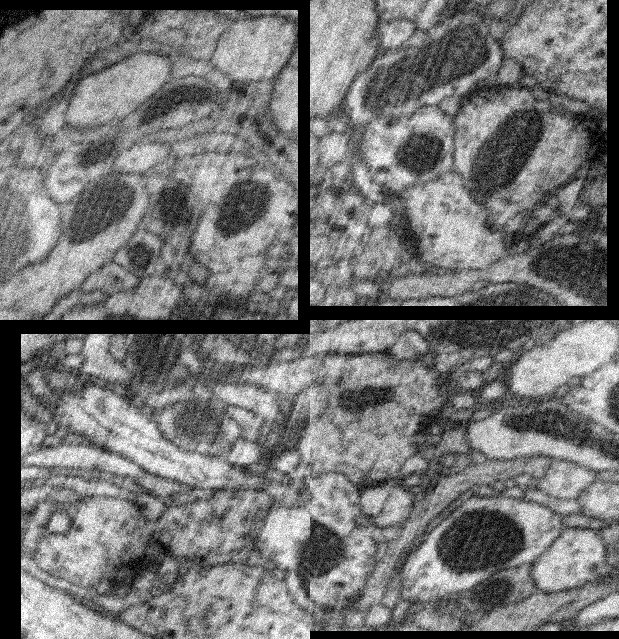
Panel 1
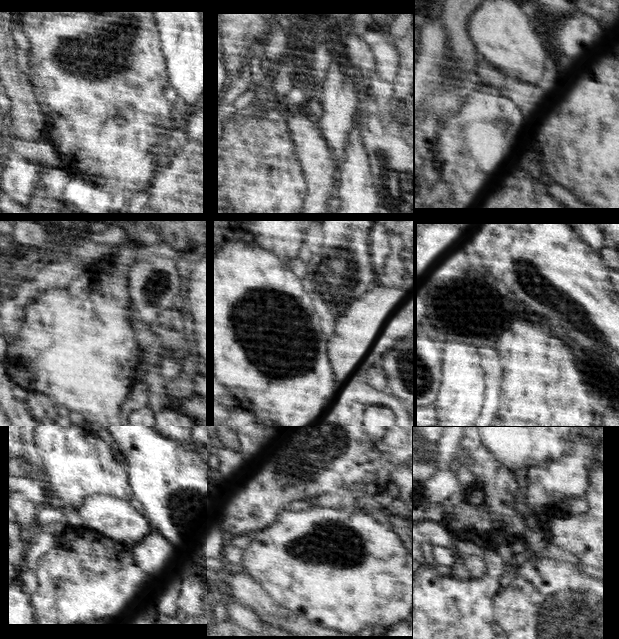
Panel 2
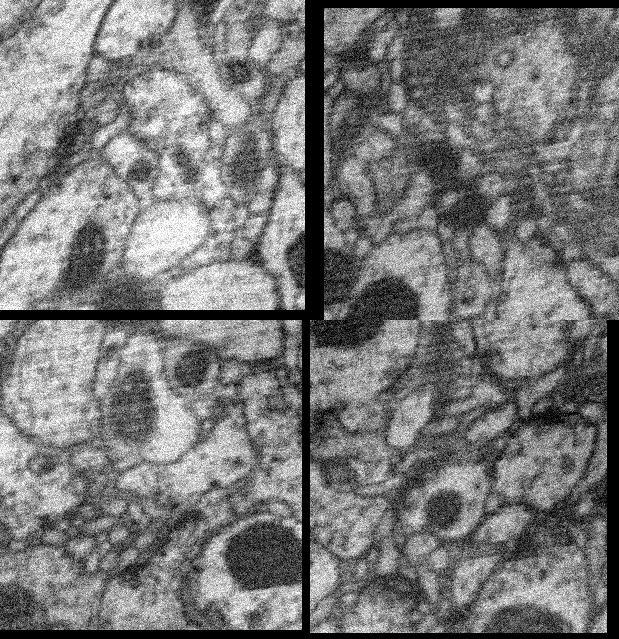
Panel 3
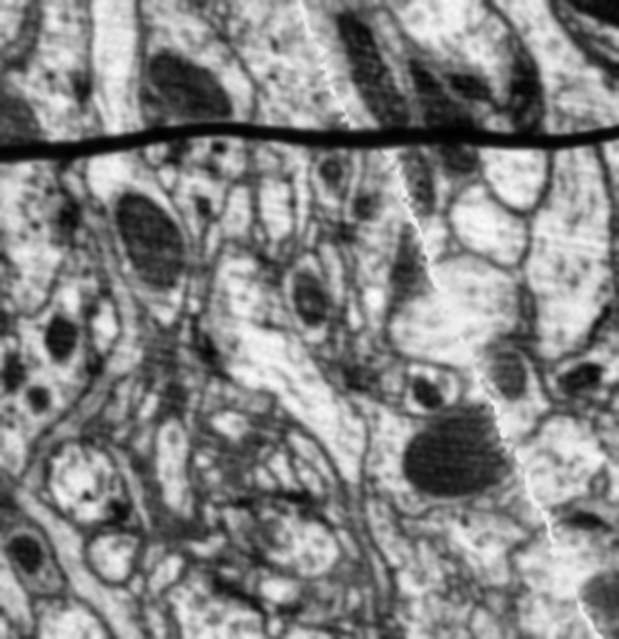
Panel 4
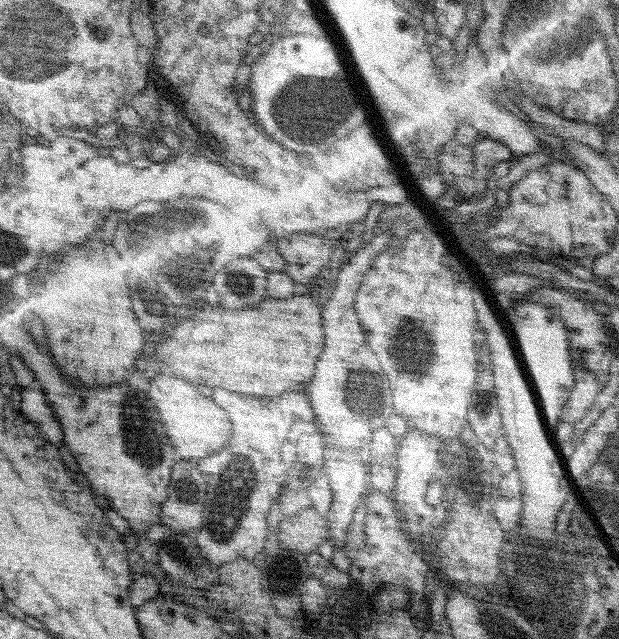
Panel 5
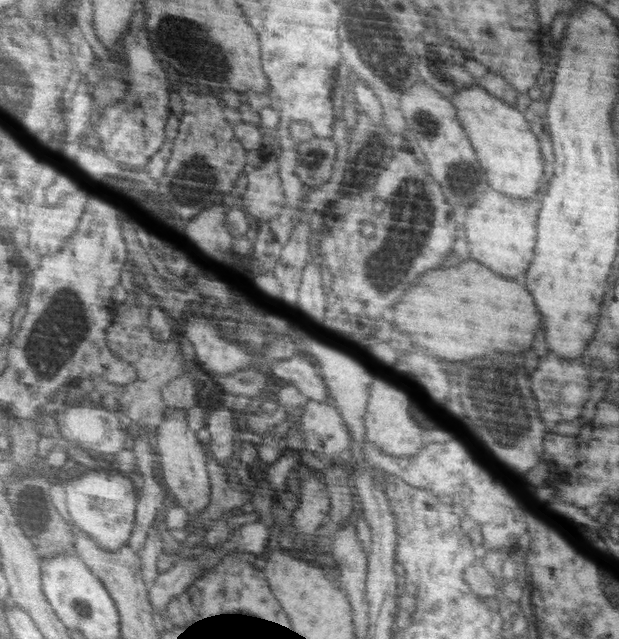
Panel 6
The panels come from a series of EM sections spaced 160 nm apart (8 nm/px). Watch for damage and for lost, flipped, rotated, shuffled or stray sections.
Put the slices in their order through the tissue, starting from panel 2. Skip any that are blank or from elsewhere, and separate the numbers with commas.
2, 3, 5, 4, 6, 1

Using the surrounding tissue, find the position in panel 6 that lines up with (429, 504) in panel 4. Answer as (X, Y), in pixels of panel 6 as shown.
(439, 444)

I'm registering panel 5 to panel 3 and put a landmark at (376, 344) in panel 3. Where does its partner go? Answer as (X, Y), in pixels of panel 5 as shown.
(436, 313)

